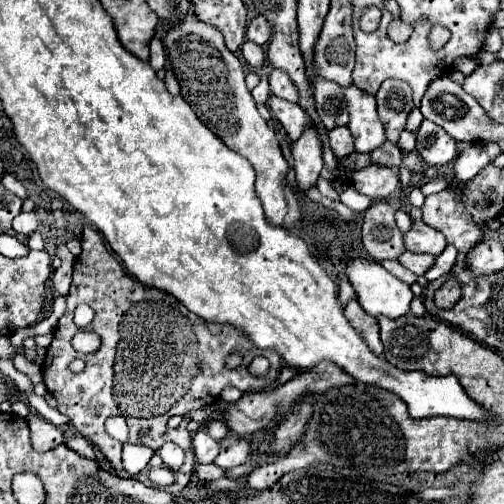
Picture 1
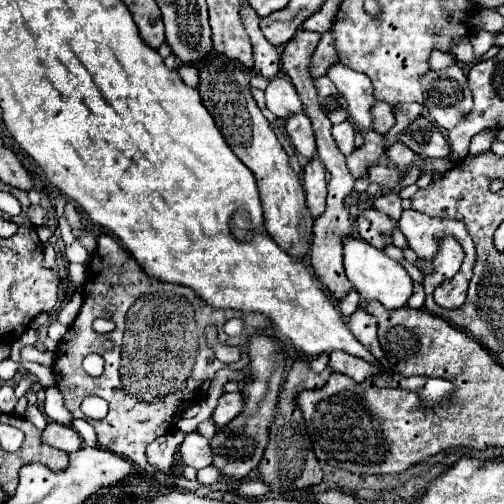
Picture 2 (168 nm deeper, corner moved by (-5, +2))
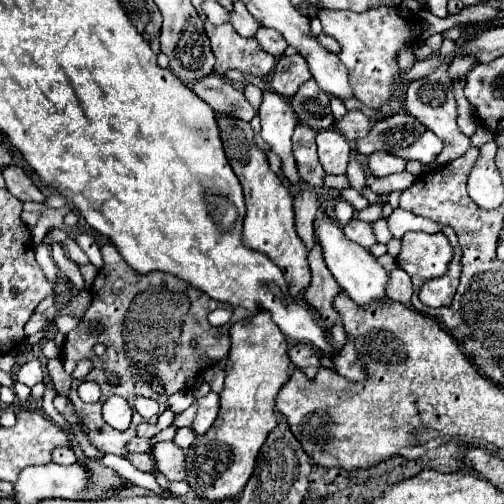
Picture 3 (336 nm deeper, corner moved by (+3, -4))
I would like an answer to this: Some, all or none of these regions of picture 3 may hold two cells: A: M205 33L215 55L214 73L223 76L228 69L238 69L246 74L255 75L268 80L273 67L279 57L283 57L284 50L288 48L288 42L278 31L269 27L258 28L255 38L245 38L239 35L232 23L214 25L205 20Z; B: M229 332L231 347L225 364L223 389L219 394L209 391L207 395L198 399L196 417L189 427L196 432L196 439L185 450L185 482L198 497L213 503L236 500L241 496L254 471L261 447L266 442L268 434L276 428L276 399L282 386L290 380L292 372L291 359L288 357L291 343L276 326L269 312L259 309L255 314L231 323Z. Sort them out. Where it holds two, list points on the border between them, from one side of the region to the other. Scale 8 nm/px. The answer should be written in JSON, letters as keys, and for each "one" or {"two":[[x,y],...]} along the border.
{"A":{"two":[[255,37],[258,44],[277,59]]},"B":{"two":[[219,394],[218,411],[213,423],[202,434],[196,436]]}}

